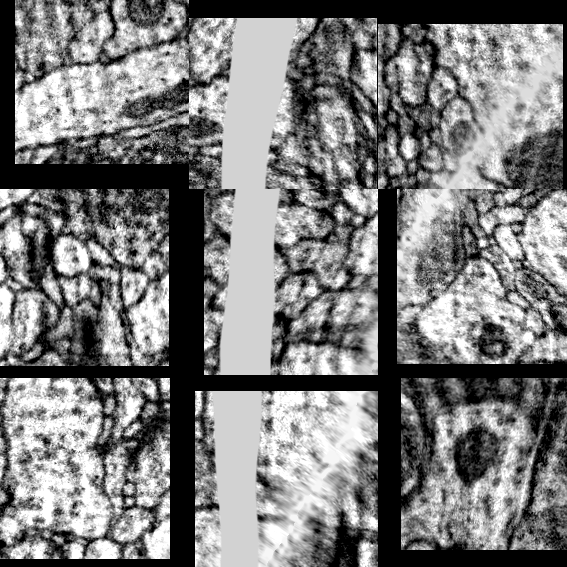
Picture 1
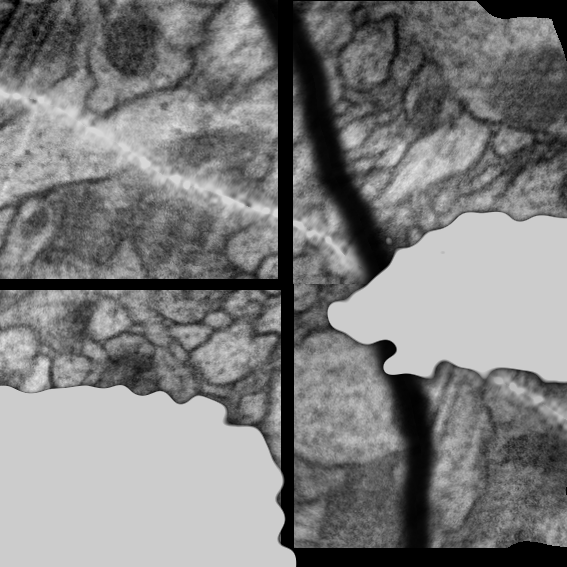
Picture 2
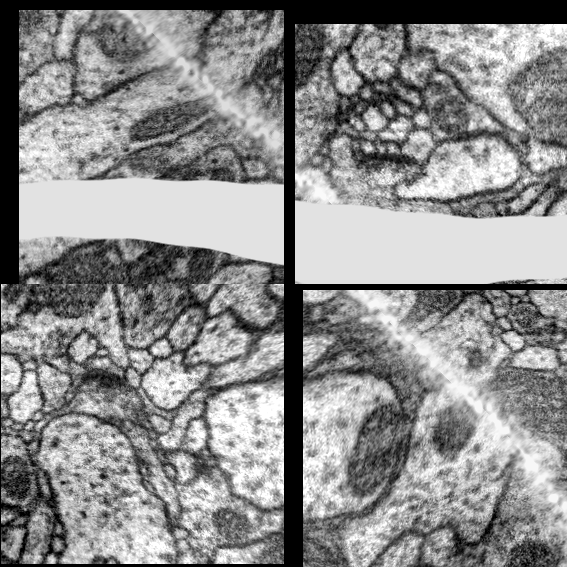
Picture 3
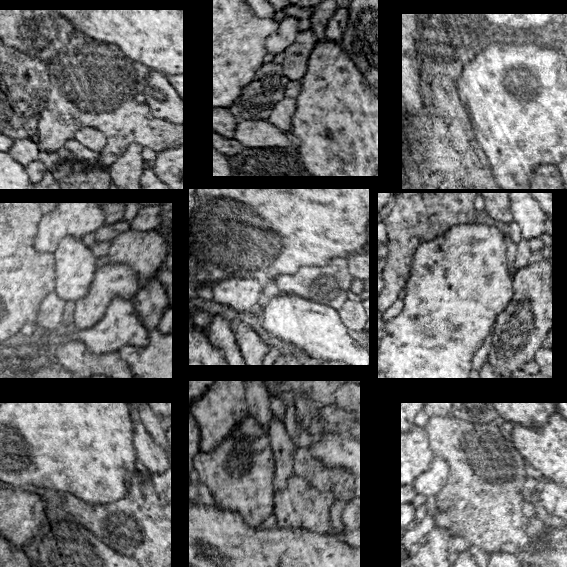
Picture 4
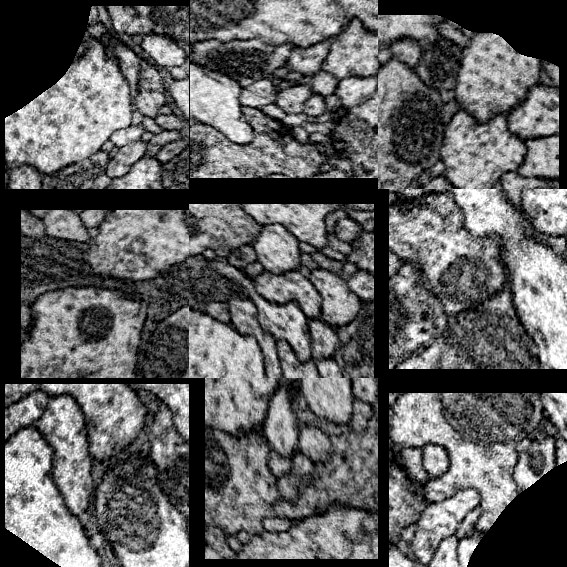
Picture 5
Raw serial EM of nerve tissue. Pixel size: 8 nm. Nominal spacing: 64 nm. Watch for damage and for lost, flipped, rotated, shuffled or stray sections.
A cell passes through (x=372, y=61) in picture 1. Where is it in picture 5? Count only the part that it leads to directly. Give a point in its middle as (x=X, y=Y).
(x=354, y=91)

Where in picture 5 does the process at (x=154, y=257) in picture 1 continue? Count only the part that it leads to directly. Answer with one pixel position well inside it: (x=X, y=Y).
(x=330, y=373)

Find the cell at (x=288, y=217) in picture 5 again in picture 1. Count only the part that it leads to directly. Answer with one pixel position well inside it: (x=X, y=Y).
(x=367, y=189)

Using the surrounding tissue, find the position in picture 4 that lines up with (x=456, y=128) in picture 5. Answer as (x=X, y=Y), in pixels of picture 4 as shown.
(x=529, y=446)

